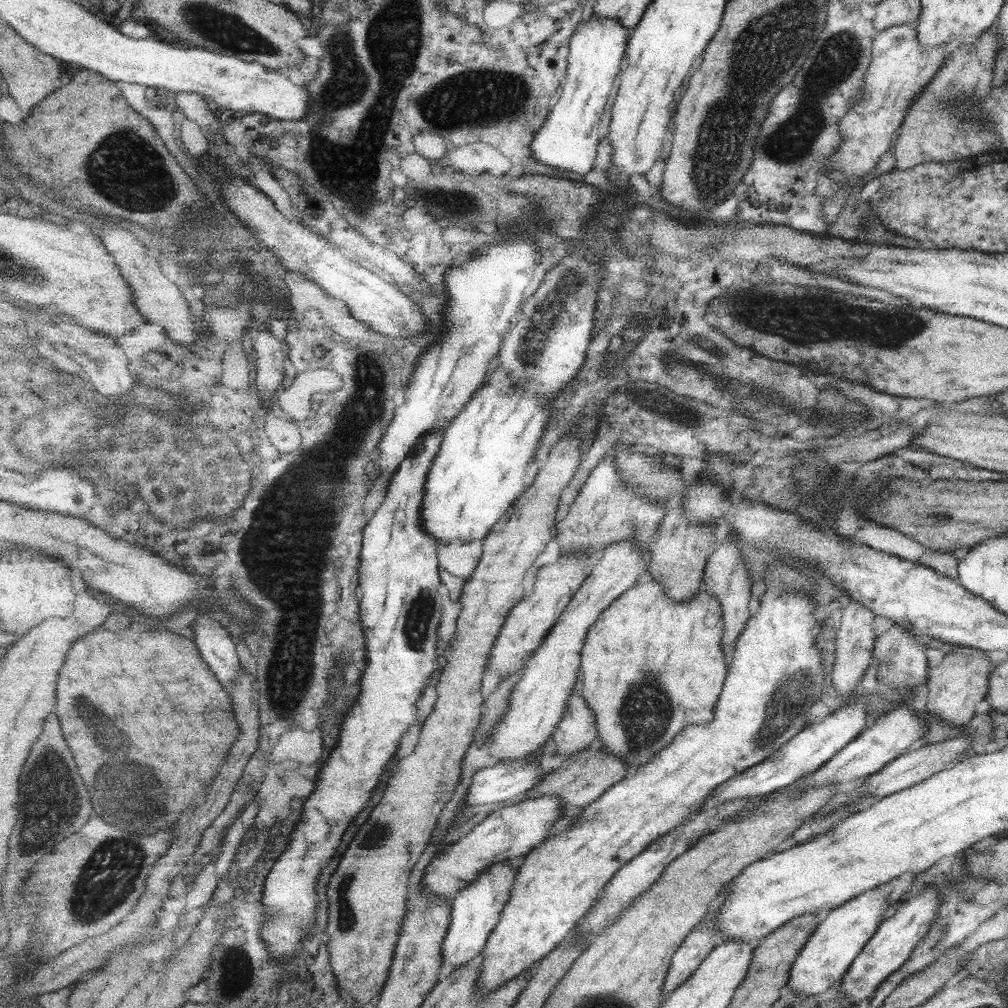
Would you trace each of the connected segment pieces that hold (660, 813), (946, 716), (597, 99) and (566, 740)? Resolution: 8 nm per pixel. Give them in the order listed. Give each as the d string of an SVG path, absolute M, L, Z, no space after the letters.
M785 557L775 558L768 571L765 593L736 639L729 674L725 676L724 689L714 706L712 720L705 724L690 724L682 732L683 736L679 734L674 738L672 744L649 764L633 769L629 776L609 788L601 798L583 807L579 822L576 817L572 828L563 835L547 838L522 860L513 896L478 961L482 965L478 980L480 992L501 988L553 953L568 938L571 930L576 929L579 922L599 904L609 881L615 878L621 867L647 850L659 837L679 827L691 812L700 812L701 803L717 785L759 764L805 728L807 712L824 693L821 657L813 647L819 622L815 617L814 602L807 595L811 580L791 569Z
M957 645L956 651L947 653L941 658L941 663L929 668L926 675L927 700L925 712L950 726L965 726L973 714L976 705L983 703L986 694L988 677L993 670L986 651L968 646Z
M591 14L582 23L578 24L577 30L571 37L569 46L568 71L563 81L560 99L552 108L552 113L548 116L548 120L537 131L535 140L532 142L532 155L538 163L559 170L567 170L585 176L587 172L591 172L591 168L595 166L597 160L597 146L601 142L601 132L599 132L599 124L603 122L601 116L603 112L609 111L611 98L617 89L619 72L621 72L621 60L627 53L627 44L630 32L628 28L619 19L610 19L607 17L598 17Z
M576 685L568 702L568 710L552 736L556 744L556 754L566 757L577 754L591 747L598 738L595 711Z

